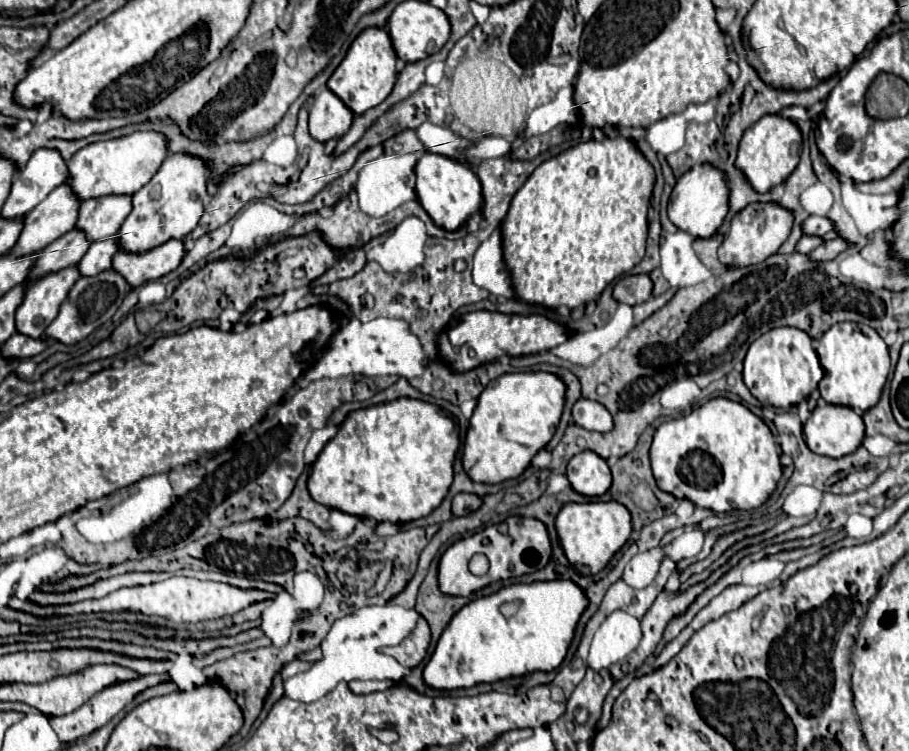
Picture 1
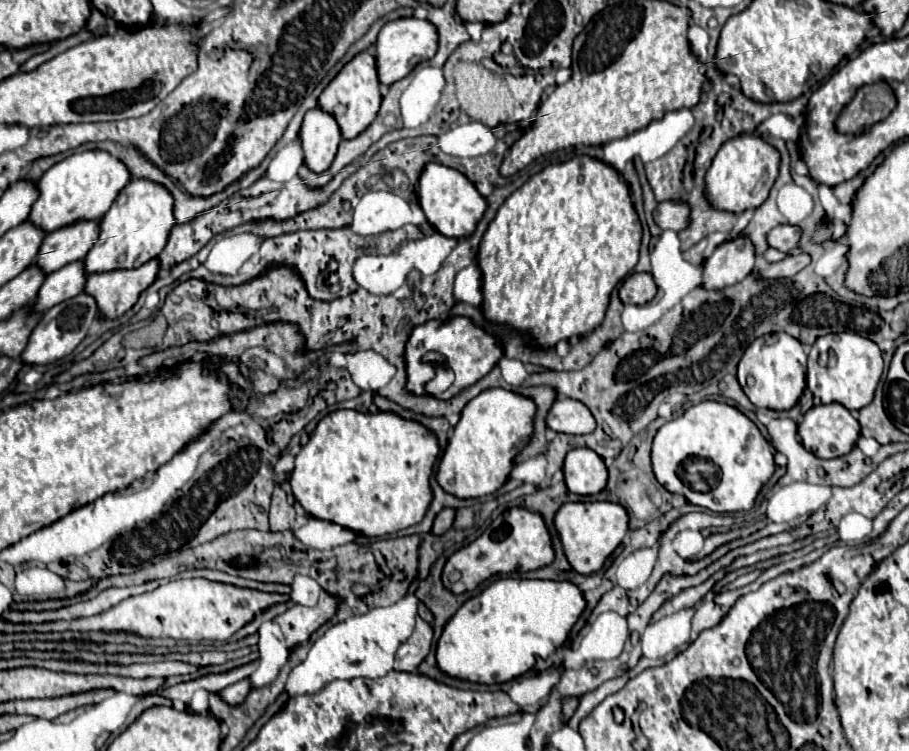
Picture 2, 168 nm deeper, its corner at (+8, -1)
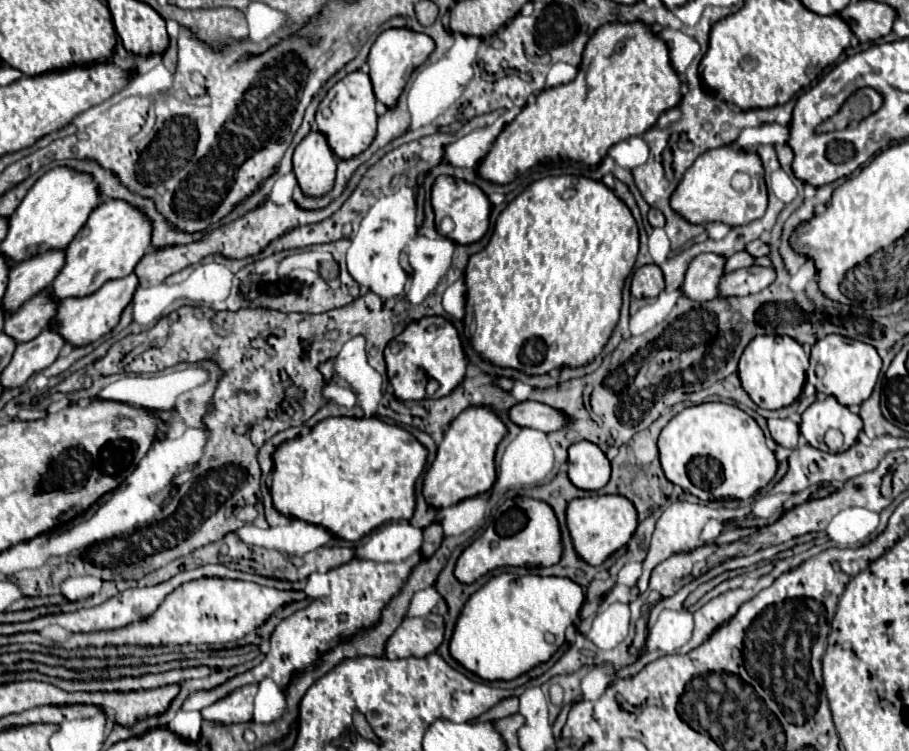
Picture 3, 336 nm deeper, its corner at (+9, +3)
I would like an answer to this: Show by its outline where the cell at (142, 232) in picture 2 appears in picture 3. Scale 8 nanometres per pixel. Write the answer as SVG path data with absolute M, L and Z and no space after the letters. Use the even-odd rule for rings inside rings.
M108 198L96 206L86 226L66 248L66 264L52 282L52 294L58 300L68 296L86 296L98 290L106 280L128 276L150 248L150 218L126 200Z

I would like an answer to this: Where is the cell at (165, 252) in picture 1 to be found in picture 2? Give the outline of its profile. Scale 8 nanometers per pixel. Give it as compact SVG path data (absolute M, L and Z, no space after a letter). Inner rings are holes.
M153 258L147 266L139 270L115 270L115 274L91 274L87 278L83 292L93 296L97 310L105 320L121 318L133 304L139 294L149 288L159 272L159 262Z

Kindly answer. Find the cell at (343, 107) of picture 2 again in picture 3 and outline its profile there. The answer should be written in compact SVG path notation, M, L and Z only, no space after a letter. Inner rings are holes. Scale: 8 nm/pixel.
M354 70L328 90L328 94L318 106L316 124L318 130L326 134L326 140L338 158L352 158L366 150L374 140L376 116L376 96L372 90L370 76L364 70Z

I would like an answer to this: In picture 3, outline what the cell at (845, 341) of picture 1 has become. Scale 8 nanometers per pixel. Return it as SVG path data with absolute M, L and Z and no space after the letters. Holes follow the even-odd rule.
M828 334L826 338L818 340L812 346L810 368L806 378L810 384L816 386L818 392L834 396L844 406L852 406L852 404L862 404L866 398L870 398L880 368L882 368L882 360L874 346L840 334Z

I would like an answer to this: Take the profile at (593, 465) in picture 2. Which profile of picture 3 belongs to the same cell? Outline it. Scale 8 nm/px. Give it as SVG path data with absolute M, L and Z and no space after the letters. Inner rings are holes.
M576 442L568 448L568 478L582 490L600 490L610 480L610 462L592 442Z

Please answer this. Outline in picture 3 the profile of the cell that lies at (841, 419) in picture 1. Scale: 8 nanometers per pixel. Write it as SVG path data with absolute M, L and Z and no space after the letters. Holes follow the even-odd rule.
M824 396L804 410L800 432L810 446L828 452L828 446L824 444L824 434L830 428L836 428L844 434L842 450L848 450L862 430L862 420L858 414L852 414L846 406L842 406L834 396Z

